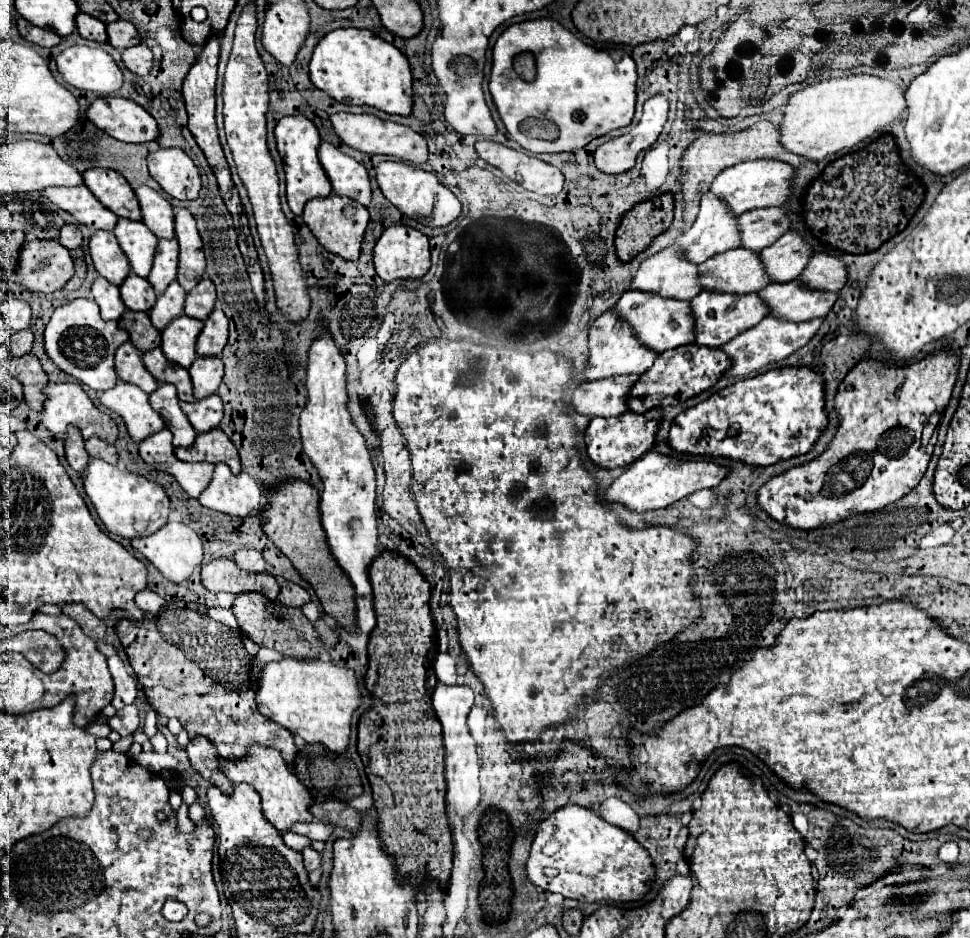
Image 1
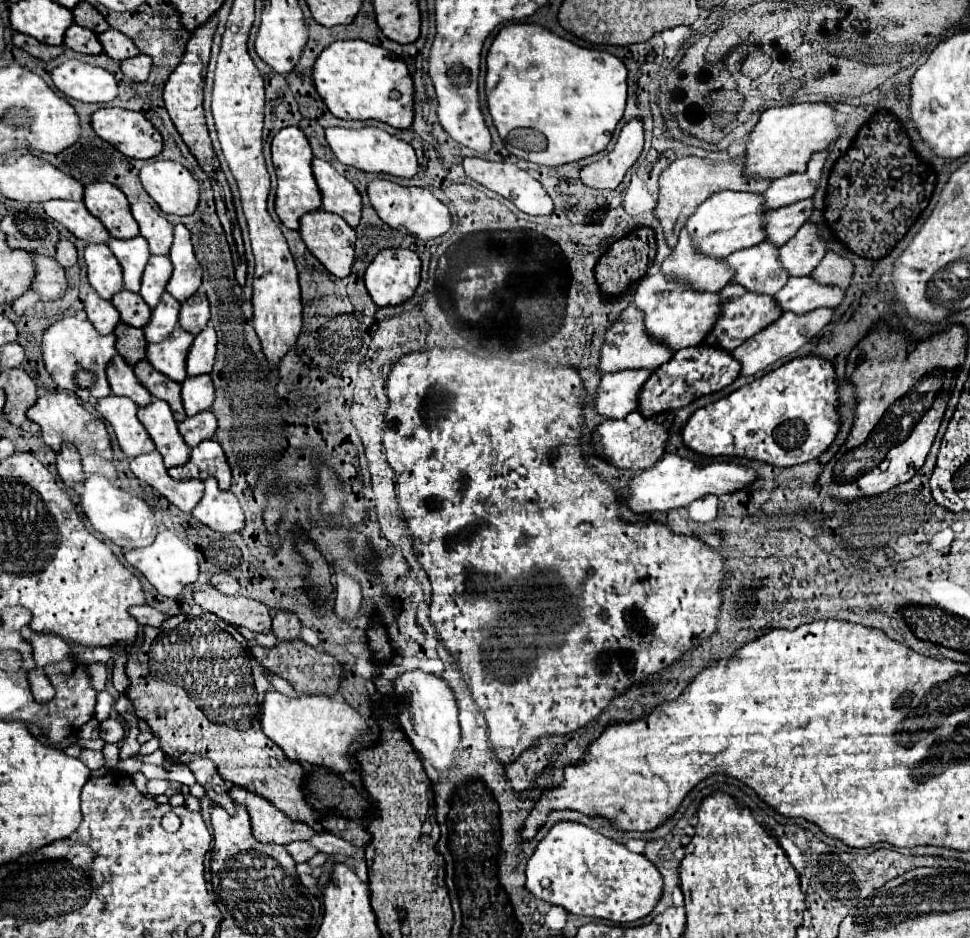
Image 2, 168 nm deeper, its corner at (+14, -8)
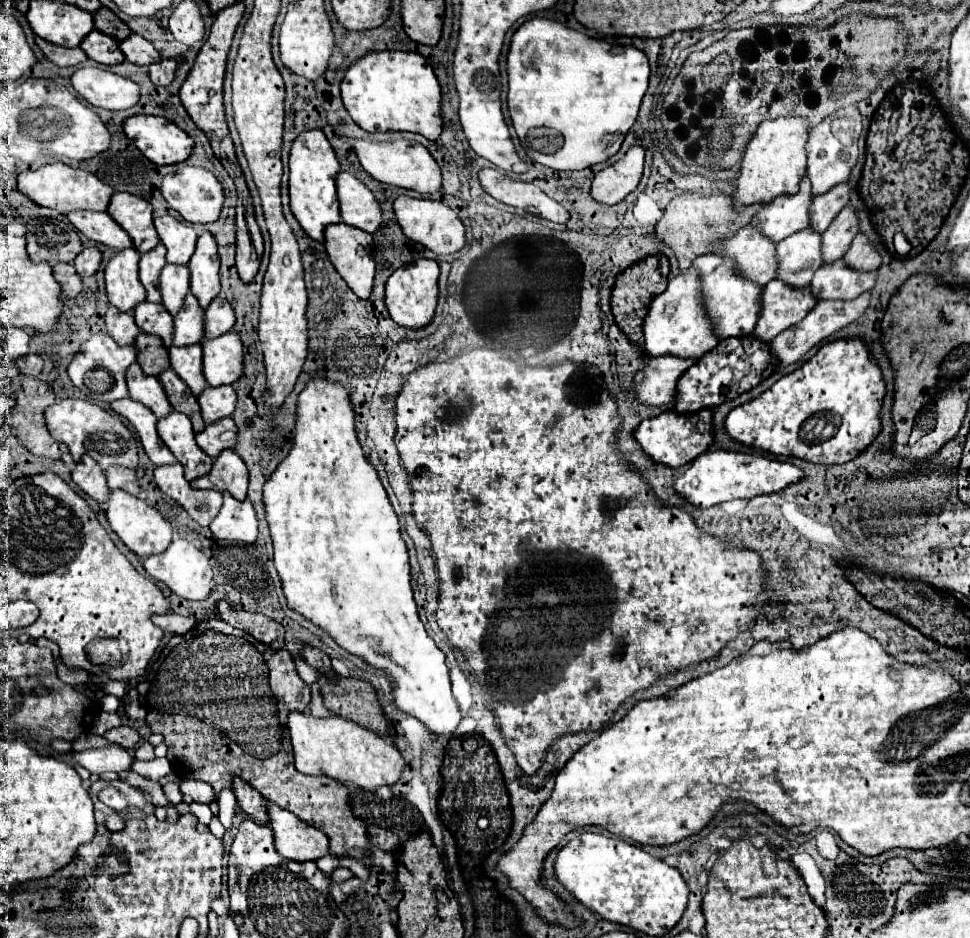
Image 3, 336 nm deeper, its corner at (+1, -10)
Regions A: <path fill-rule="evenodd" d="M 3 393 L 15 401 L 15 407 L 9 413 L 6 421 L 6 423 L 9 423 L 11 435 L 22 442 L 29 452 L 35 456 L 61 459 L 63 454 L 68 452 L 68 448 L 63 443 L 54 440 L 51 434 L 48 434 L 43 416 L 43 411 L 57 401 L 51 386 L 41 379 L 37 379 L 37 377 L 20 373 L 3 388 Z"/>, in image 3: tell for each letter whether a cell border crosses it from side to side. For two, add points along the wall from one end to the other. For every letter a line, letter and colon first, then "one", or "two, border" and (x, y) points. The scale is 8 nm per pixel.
A: one

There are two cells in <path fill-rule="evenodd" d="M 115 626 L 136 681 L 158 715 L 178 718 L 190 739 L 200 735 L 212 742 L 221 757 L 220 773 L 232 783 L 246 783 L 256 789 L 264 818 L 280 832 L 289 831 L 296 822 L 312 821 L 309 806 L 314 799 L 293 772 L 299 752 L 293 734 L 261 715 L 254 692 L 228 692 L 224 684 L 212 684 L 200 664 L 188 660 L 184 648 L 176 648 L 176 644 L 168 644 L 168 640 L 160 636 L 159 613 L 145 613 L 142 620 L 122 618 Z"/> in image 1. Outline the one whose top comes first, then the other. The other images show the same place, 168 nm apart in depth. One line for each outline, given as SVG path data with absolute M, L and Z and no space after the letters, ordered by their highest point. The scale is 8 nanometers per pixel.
M145 613L142 620L122 618L115 626L124 647L122 652L128 656L136 681L141 684L147 703L158 715L178 718L190 739L197 735L207 738L221 759L239 760L250 745L261 744L279 749L283 760L293 769L299 752L293 734L261 715L254 692L228 692L224 684L212 684L212 680L204 676L200 664L188 660L184 648L176 648L176 644L168 644L168 640L160 636L159 613Z
M253 744L239 760L221 759L219 765L220 773L223 773L227 780L235 784L246 783L256 789L261 798L264 818L268 819L280 832L289 831L292 824L296 822L312 821L309 806L313 804L314 799L309 789L302 784L293 769L289 768L288 763L283 760L279 749Z

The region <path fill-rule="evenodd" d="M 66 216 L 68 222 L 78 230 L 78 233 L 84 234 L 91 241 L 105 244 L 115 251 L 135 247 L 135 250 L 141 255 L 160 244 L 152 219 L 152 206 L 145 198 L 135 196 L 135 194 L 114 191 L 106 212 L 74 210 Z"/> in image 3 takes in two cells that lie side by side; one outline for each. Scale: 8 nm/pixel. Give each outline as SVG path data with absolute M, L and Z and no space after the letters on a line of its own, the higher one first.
M114 191L106 212L129 234L139 255L160 244L152 219L152 206L145 198Z
M74 210L66 216L78 233L84 234L91 241L105 244L115 251L133 247L129 234L107 212Z

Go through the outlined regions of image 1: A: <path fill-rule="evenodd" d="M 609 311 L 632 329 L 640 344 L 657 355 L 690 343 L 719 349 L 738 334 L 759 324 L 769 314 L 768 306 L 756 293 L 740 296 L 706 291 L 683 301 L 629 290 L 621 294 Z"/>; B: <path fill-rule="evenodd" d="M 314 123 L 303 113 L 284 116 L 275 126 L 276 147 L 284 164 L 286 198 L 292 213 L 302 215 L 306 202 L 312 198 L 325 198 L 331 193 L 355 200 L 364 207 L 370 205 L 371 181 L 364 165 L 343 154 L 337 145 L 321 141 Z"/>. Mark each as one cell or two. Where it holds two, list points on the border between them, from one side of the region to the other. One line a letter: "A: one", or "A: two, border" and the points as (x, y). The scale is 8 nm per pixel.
A: two, border (689, 301), (693, 326), (693, 342)
B: two, border (321, 141), (317, 147), (317, 157), (325, 175), (329, 179), (332, 192)

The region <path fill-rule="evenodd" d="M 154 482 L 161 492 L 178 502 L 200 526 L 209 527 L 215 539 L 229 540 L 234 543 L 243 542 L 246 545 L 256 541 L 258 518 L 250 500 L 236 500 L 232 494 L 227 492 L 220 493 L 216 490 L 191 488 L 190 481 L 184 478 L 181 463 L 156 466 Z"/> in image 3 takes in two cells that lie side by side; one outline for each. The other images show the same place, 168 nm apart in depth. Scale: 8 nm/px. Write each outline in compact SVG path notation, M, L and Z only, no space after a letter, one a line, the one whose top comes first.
M181 463L156 466L154 482L161 492L178 502L200 526L208 527L221 509L222 493L191 488L190 481L184 478Z
M222 492L222 495L221 509L208 526L212 535L222 541L252 544L258 535L258 518L251 501L236 500L227 492Z

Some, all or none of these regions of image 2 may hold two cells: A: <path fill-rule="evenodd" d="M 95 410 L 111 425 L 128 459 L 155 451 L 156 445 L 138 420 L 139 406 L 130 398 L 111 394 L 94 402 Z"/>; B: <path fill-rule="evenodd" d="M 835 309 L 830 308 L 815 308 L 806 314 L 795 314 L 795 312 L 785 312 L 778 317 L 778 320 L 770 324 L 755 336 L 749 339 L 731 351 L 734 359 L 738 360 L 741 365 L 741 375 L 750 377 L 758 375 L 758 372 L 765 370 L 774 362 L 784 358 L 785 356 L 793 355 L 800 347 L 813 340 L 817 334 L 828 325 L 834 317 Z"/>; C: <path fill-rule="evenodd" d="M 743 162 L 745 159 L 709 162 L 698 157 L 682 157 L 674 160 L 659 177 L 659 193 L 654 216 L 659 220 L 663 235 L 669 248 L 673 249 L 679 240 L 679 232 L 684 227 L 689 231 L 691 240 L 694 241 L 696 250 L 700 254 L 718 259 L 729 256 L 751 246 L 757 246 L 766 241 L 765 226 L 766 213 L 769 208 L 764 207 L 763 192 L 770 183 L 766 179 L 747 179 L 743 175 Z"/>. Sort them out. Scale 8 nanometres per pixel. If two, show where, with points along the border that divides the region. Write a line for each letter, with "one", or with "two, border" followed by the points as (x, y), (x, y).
A: one
B: one
C: two, border (762, 193), (733, 190), (717, 191), (693, 211), (693, 214), (685, 222), (685, 226)

